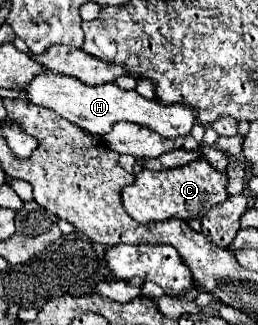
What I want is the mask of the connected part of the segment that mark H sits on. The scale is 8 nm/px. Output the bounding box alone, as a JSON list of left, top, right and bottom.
[23,71,197,137]

